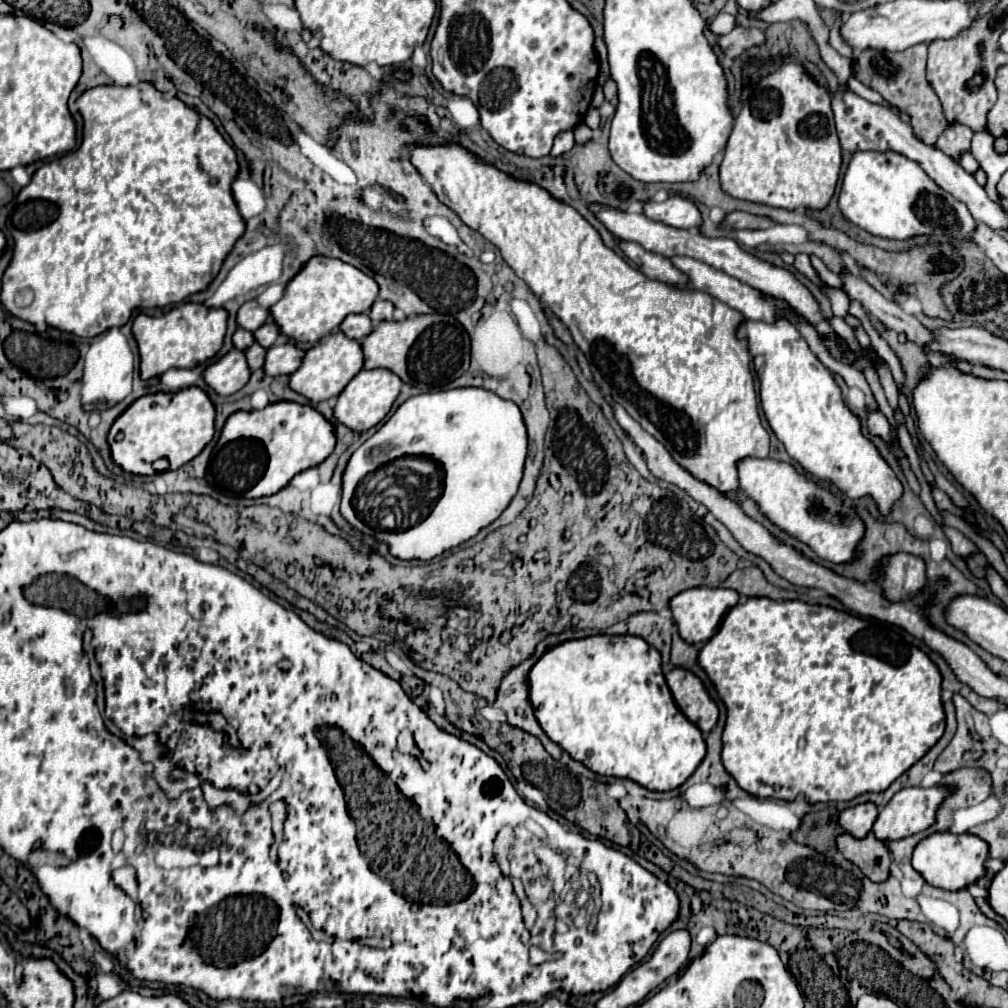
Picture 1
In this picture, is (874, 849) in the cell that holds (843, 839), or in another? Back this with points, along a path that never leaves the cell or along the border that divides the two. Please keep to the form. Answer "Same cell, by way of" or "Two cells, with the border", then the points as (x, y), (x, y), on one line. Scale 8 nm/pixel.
Same cell, by way of (859, 853)

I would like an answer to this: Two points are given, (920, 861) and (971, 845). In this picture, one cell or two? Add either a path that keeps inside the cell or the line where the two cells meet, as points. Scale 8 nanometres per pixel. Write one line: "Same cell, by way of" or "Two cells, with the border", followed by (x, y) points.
Same cell, by way of (933, 864)

